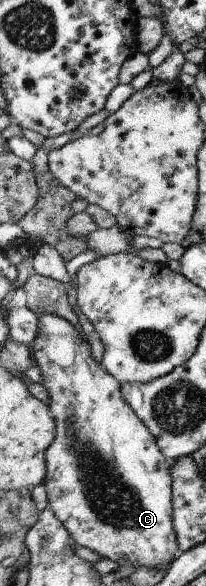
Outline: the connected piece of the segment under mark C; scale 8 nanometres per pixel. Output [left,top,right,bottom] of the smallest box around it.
[29,313,179,570]

